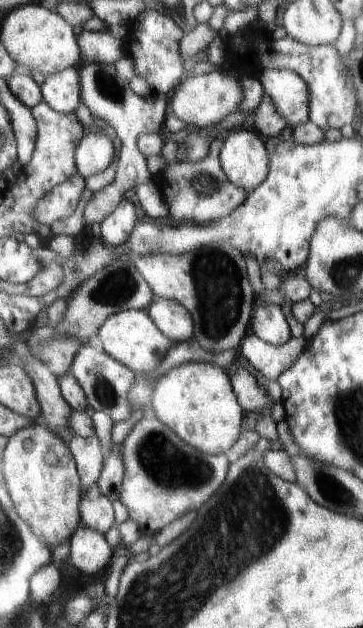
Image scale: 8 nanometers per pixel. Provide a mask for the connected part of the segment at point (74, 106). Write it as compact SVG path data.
M78 67L63 70L46 78L43 88L44 98L58 112L72 114L78 112L83 102L83 82Z

